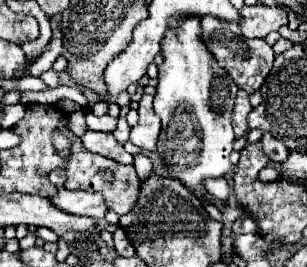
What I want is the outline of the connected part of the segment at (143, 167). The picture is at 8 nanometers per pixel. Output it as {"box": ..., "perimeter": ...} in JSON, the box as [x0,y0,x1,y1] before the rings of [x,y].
{"box":[133,155,155,181],"perimeter":[[[137,155],[133,165],[135,165],[137,175],[139,175],[139,179],[141,179],[141,181],[149,179],[149,175],[153,175],[153,173],[155,173],[155,171],[153,171],[153,165],[151,165],[151,159],[149,159],[147,155]]]}

